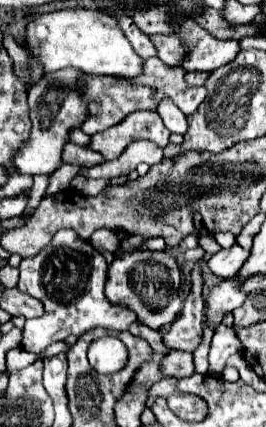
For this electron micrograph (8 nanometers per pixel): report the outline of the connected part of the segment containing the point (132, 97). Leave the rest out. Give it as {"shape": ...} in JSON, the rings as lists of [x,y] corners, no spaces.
{"shape":[[[150,57],[144,61],[144,69],[138,77],[128,79],[128,77],[112,77],[112,75],[84,75],[82,79],[82,89],[80,93],[84,95],[84,101],[88,105],[88,117],[82,123],[82,131],[86,135],[104,131],[116,123],[120,123],[128,113],[136,111],[136,109],[156,109],[158,101],[168,95],[176,101],[176,105],[186,113],[194,113],[198,109],[198,105],[204,101],[206,97],[206,89],[204,87],[190,87],[184,81],[184,69],[178,67],[170,67],[164,65],[158,57]]]}

